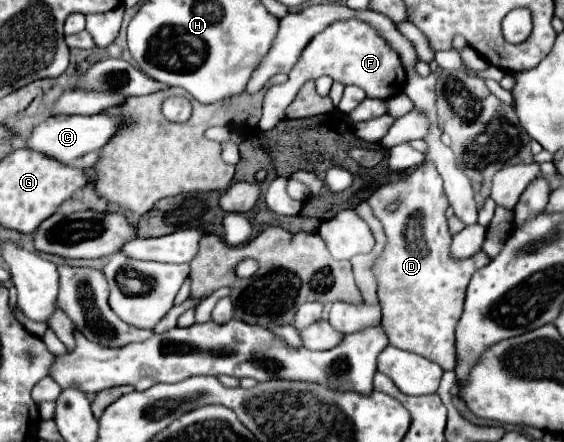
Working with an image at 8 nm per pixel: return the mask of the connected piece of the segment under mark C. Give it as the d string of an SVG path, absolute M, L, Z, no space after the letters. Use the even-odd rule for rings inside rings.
M54 115L34 127L30 137L26 139L26 149L40 151L42 155L52 155L52 159L60 159L60 163L72 163L84 153L98 151L102 149L108 139L120 129L120 125L128 119L118 119L118 117L108 117L108 115Z

